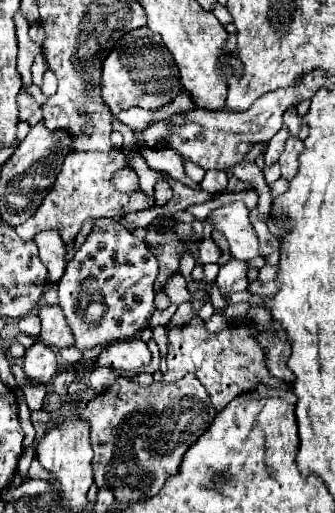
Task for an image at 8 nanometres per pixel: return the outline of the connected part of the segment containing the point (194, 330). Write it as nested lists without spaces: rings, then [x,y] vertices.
[[[192,318],[188,326],[184,328],[172,328],[168,332],[168,370],[164,374],[166,382],[180,380],[184,374],[192,372],[198,376],[198,380],[204,384],[204,388],[210,394],[212,406],[220,412],[228,402],[232,402],[236,396],[254,392],[256,386],[270,386],[270,388],[286,388],[292,390],[292,386],[284,380],[274,378],[266,368],[266,352],[258,338],[254,336],[252,324],[232,324],[230,328],[224,328],[218,334],[210,334],[204,330],[204,322],[200,318]]]

